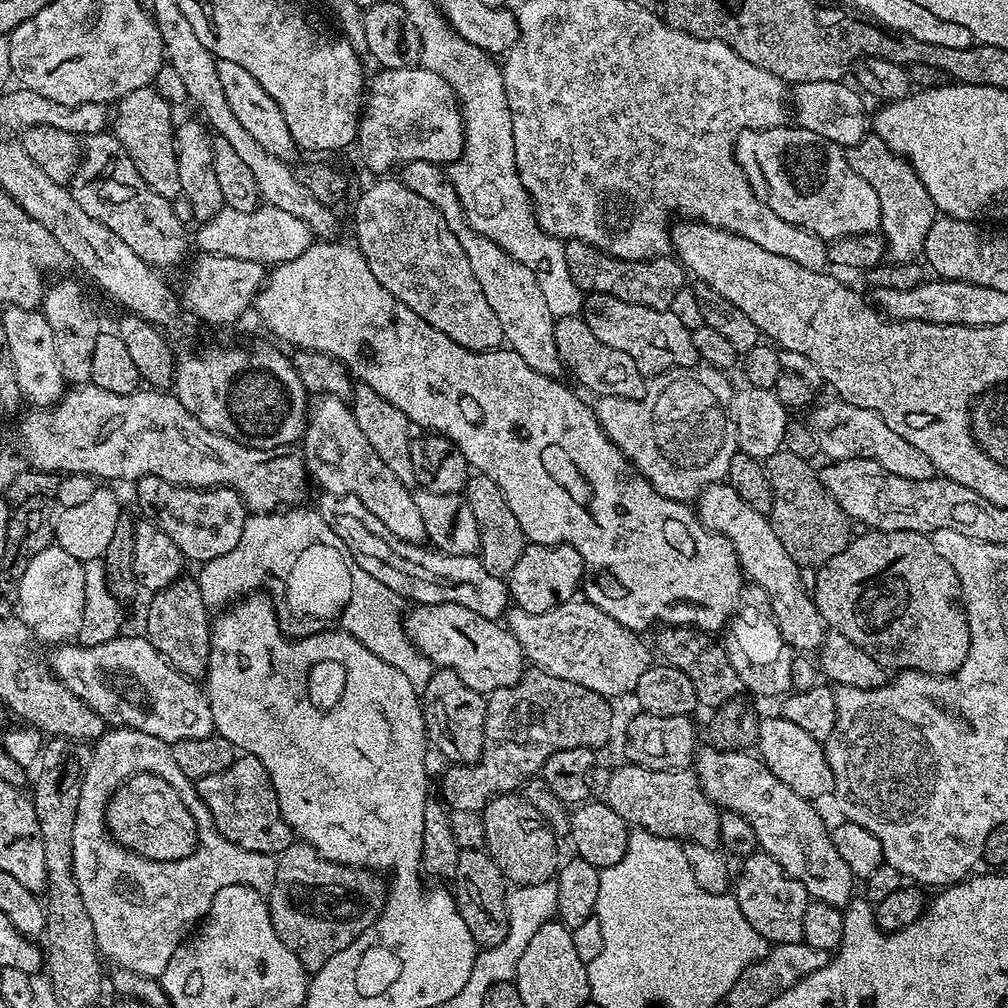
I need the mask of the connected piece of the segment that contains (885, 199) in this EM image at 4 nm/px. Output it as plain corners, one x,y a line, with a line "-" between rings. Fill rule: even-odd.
874,132
867,133
859,143
851,145
845,151
845,156
854,173
866,178
866,182
878,194
880,233
886,241
889,257
895,263
915,261
923,253
926,234
938,216
937,206
925,184
918,178
912,165
903,156
889,150
-
892,236
900,236
900,240
891,240
-
904,248
912,248
912,252
904,252

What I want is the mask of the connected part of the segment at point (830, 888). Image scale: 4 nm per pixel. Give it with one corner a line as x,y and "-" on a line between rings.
701,747
694,757
694,771
704,793
721,809
742,814
754,826
754,834
758,834
759,851
774,858
790,878
802,882
812,900
843,909
853,899
854,877
850,866
834,850
829,825
824,825
823,818
812,809
813,801
794,794
786,782
774,778
759,755
748,750

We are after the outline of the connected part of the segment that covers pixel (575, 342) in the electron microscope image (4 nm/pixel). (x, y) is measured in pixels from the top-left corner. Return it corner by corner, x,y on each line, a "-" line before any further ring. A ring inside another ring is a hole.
583,315
562,316
554,323
554,342
558,346
560,363
578,383
589,388
596,396
617,396
623,400
641,400
644,397
646,377
634,366
634,358
630,354
622,354
622,350
614,350
614,346
606,346
590,334
590,326
586,326

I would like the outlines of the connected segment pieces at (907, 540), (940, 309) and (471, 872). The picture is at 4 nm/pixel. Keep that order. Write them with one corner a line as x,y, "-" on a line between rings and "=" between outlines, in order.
868,530
863,533
865,536
857,535
848,541
846,550
842,554
834,554
830,562
821,564
815,569
816,588
814,587
814,599
818,610
822,614
825,625
831,631
842,634
854,642
854,646
862,646
874,662
878,662
885,670
911,670
914,672
929,672
932,676
951,676
966,662
966,654
970,650
970,626
968,625
968,615
964,613
964,601
960,595
960,583
958,574
954,574
954,566
934,550
931,539
922,532
877,532
=
925,279
923,282
915,284
910,290
875,289
875,307
889,320
921,320
931,324
965,324
971,328
981,328
984,324
1001,324
1005,320
1005,293
981,284
969,284
966,280
931,279
=
465,848
461,851
458,866
450,877
450,884
454,889
456,905
462,914
462,922
466,922
466,930
470,930
477,949
498,946
498,942
502,942
502,938
506,938
508,933
508,894
510,891
500,867
490,859
487,851

